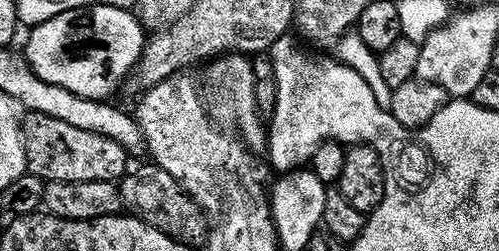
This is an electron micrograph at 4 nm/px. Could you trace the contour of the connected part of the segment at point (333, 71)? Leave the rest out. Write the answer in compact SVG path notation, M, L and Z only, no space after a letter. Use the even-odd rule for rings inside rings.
M293 37L278 41L271 49L273 75L277 78L277 104L273 107L273 124L268 124L267 159L273 162L277 173L293 172L304 168L312 160L321 143L365 145L370 132L336 131L345 123L345 106L357 103L369 86L355 69L337 62L336 58L324 59L321 55L308 55L301 51Z

